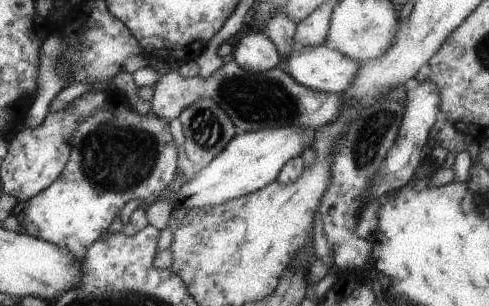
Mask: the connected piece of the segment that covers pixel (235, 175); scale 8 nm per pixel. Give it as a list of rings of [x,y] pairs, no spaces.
[[[287,125],[279,128],[262,129],[261,131],[247,131],[243,135],[235,135],[233,140],[225,147],[225,150],[213,162],[199,172],[189,182],[185,182],[175,193],[174,210],[181,207],[207,208],[217,207],[240,196],[248,195],[265,188],[268,184],[278,180],[283,167],[293,159],[301,156],[305,148],[313,148],[314,140],[318,132],[315,129],[307,129],[299,125]]]

